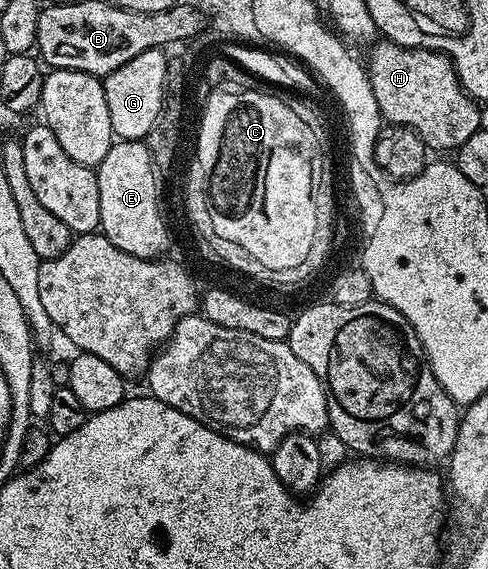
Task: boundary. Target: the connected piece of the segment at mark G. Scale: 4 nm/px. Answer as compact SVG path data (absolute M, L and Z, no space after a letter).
M162 49L145 51L140 57L132 57L120 69L104 79L104 97L108 97L108 113L112 117L112 129L119 140L145 140L146 134L156 125L167 102L166 66L167 52Z

